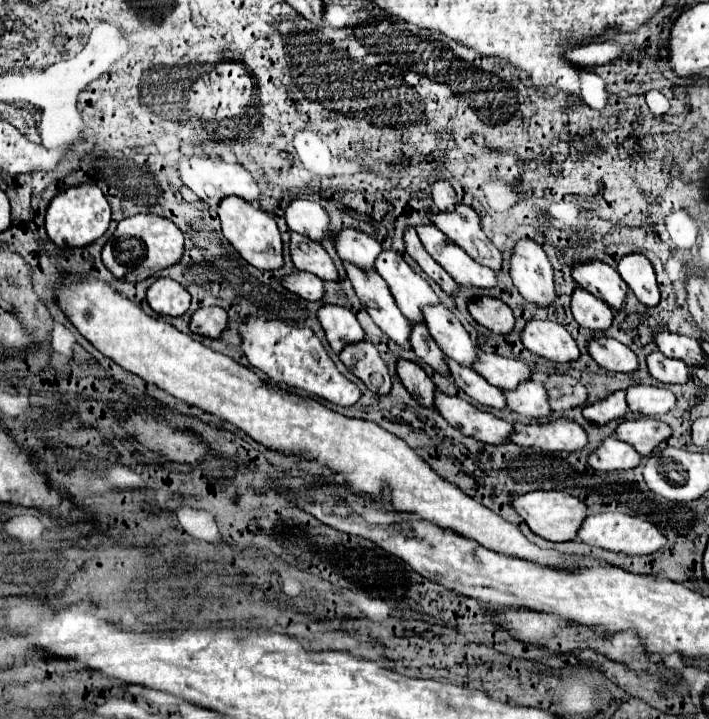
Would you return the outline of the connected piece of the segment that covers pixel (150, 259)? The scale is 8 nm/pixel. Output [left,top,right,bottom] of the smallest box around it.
[102,215,184,283]

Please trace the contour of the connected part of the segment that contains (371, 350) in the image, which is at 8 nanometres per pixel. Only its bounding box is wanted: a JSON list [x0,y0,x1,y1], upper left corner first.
[340,341,392,395]

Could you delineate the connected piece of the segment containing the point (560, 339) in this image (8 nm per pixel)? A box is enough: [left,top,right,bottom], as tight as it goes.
[522,321,580,363]

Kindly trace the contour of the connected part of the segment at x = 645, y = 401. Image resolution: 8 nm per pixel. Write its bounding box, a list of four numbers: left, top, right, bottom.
[626,385,676,417]

